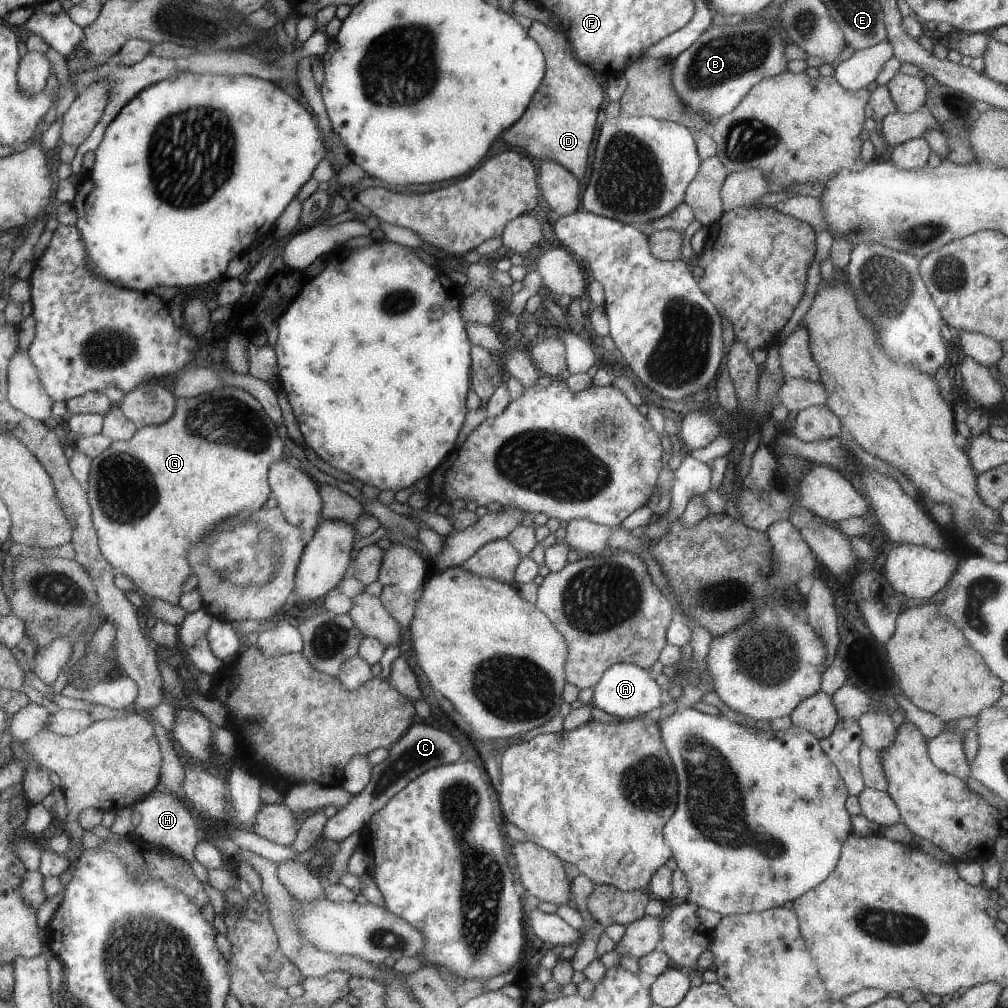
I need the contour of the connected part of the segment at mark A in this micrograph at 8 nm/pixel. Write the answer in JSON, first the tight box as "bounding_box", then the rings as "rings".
{"bounding_box":[591,663,664,720],"rings":[[[616,663],[605,672],[604,676],[593,688],[594,697],[591,706],[619,716],[622,720],[630,720],[648,713],[664,704],[660,686],[648,676],[646,669],[628,663]]]}

